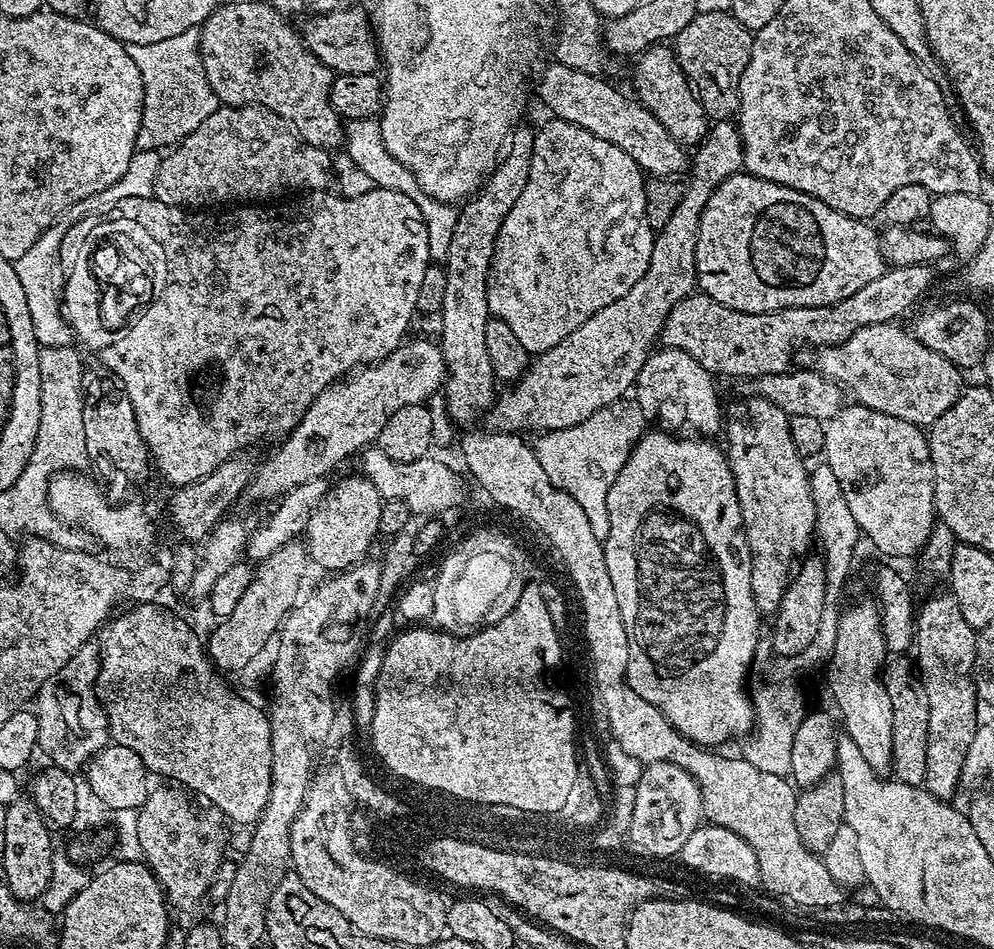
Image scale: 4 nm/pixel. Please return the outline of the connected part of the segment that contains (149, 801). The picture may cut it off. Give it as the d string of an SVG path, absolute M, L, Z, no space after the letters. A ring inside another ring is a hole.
M153 787L137 814L142 860L155 872L169 905L192 912L203 902L212 879L220 872L224 847L228 844L225 821L211 811L203 812L195 804L197 801L179 787L164 787L168 788Z

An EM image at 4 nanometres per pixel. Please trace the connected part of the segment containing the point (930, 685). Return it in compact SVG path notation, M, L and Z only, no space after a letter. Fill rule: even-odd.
M950 594L932 596L924 605L919 605L914 616L914 668L918 673L924 693L926 706L929 707L930 722L928 726L928 741L926 742L926 774L923 787L934 798L945 802L951 801L956 787L961 787L964 775L966 754L970 750L970 742L978 734L976 728L976 682L974 669L976 667L976 637L977 629L971 628L966 618L962 618L962 610L958 610L958 602Z

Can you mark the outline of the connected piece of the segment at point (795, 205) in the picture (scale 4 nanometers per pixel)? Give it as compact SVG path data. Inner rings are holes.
M738 171L719 184L700 219L696 247L699 291L722 306L750 314L783 308L821 308L842 302L886 270L880 236L868 224L826 206L826 202L810 194Z

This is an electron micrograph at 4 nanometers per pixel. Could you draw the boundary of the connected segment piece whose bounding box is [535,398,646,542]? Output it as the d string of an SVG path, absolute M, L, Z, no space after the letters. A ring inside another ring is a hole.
M625 398L611 408L603 408L578 426L545 432L539 437L540 448L538 444L535 453L542 470L546 470L546 478L586 510L590 527L601 542L608 537L606 498L610 494L610 486L614 486L628 455L644 435L644 423L646 417L640 403L635 398Z

